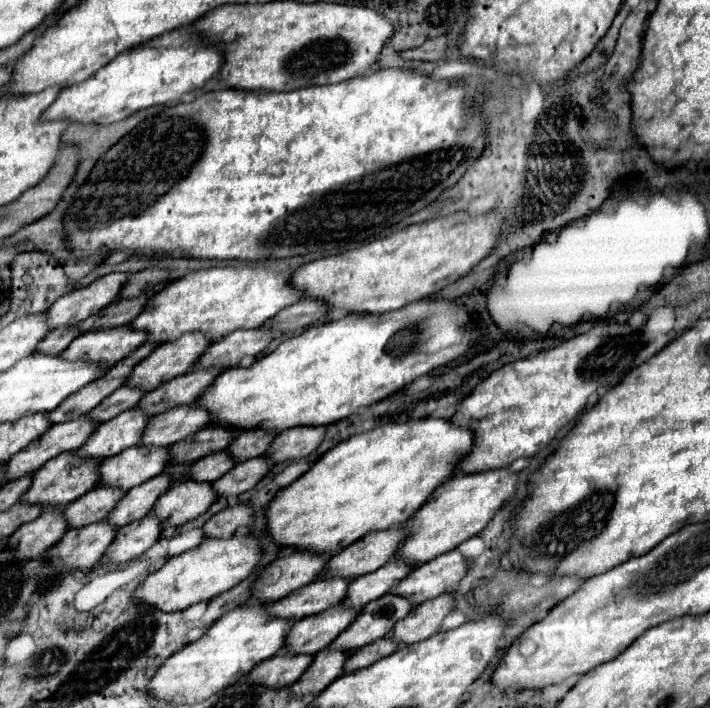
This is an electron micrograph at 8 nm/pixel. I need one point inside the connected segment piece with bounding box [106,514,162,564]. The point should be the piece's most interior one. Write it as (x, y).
(132, 540)

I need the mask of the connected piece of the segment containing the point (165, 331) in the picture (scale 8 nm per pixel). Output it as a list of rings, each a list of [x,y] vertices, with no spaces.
[[[214,266],[170,282],[148,302],[132,326],[146,330],[152,342],[170,342],[184,332],[204,332],[208,338],[220,340],[232,330],[264,324],[300,298],[304,292],[292,286],[292,272],[274,272],[262,266]]]

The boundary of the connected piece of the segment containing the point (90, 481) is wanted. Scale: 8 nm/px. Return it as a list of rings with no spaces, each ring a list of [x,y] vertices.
[[[64,452],[52,460],[48,460],[32,480],[30,490],[22,496],[24,502],[40,502],[42,506],[60,506],[60,504],[70,504],[72,500],[80,498],[88,490],[96,488],[100,482],[100,464],[102,460],[98,458],[82,458],[78,452]]]

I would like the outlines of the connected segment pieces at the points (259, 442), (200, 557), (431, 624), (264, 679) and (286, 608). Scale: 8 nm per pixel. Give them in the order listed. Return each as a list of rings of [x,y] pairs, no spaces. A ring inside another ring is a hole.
[[[242,430],[242,434],[238,434],[234,438],[234,444],[228,448],[230,448],[230,454],[238,458],[238,462],[244,462],[248,458],[266,454],[274,438],[276,438],[276,432],[270,432],[270,430]]]
[[[244,534],[232,538],[208,538],[198,548],[170,558],[160,570],[152,572],[144,580],[144,584],[138,586],[134,598],[152,604],[164,612],[186,610],[188,606],[198,604],[202,600],[210,600],[246,580],[260,564],[260,558],[262,546],[254,536]]]
[[[446,592],[440,594],[434,600],[428,600],[424,604],[418,604],[412,614],[408,614],[408,618],[400,620],[394,630],[392,630],[392,638],[404,644],[414,644],[420,642],[424,638],[430,638],[432,634],[436,634],[446,618],[446,614],[450,614],[456,606],[456,594]]]
[[[294,652],[276,654],[266,662],[262,662],[260,666],[256,666],[248,674],[248,678],[268,688],[284,688],[298,682],[312,662],[314,662],[314,656],[308,656],[308,654],[294,654]]]
[[[334,576],[334,578],[318,578],[316,582],[310,582],[308,586],[284,596],[282,600],[276,600],[270,612],[278,618],[290,618],[300,620],[310,614],[318,614],[330,606],[340,604],[346,598],[350,578]]]

